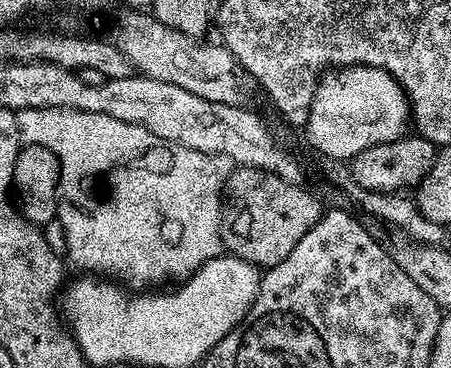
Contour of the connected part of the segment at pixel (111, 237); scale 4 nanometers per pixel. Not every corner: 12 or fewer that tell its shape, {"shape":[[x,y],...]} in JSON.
{"shape":[[22,110],[68,261],[129,288],[222,253],[227,155]]}

